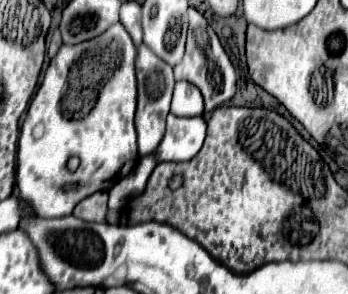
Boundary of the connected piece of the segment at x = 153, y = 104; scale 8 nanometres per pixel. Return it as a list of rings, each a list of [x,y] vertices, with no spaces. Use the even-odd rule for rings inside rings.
[[[148,46],[138,48],[136,58],[136,78],[138,78],[138,110],[136,110],[136,132],[138,132],[138,154],[148,156],[156,152],[160,146],[160,140],[164,138],[164,124],[166,116],[170,112],[172,102],[172,90],[174,90],[174,76],[172,66],[164,64]]]

